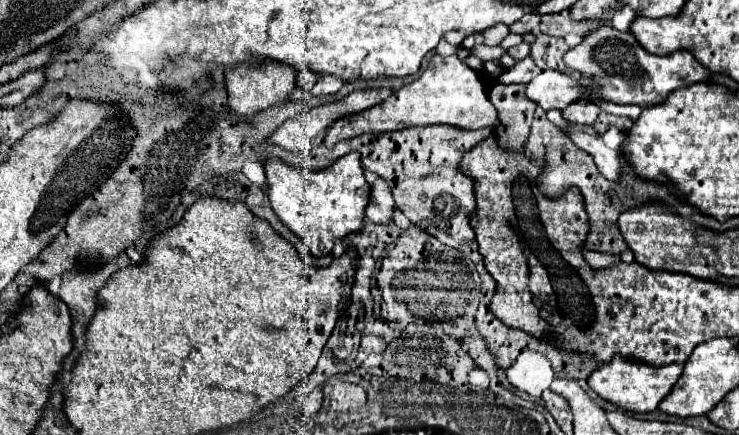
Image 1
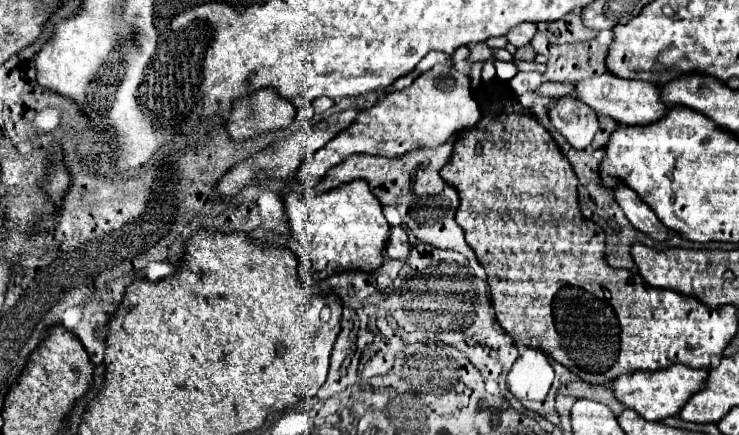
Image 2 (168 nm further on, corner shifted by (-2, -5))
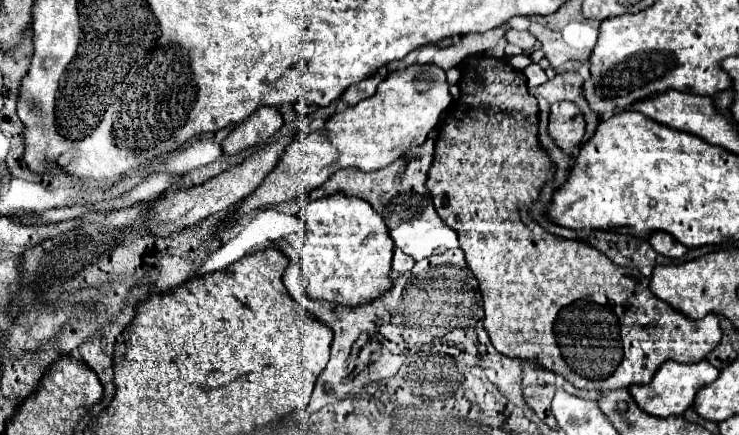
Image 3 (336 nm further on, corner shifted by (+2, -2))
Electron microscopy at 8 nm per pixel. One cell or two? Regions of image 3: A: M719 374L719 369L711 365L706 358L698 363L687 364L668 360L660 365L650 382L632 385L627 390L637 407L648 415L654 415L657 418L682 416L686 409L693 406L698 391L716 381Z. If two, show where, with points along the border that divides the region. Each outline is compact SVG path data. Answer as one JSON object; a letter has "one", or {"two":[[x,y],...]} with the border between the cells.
{"A":"one"}

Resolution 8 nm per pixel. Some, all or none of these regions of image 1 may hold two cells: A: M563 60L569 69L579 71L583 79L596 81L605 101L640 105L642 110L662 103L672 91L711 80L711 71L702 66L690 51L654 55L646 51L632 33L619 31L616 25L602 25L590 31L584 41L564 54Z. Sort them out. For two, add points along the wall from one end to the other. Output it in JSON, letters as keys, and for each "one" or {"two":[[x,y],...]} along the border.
{"A":"one"}

